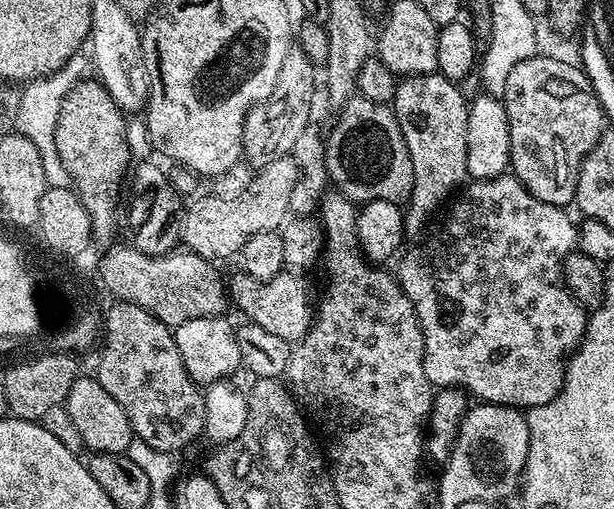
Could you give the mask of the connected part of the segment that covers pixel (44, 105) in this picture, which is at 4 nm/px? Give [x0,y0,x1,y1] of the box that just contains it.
[16,57,85,187]

